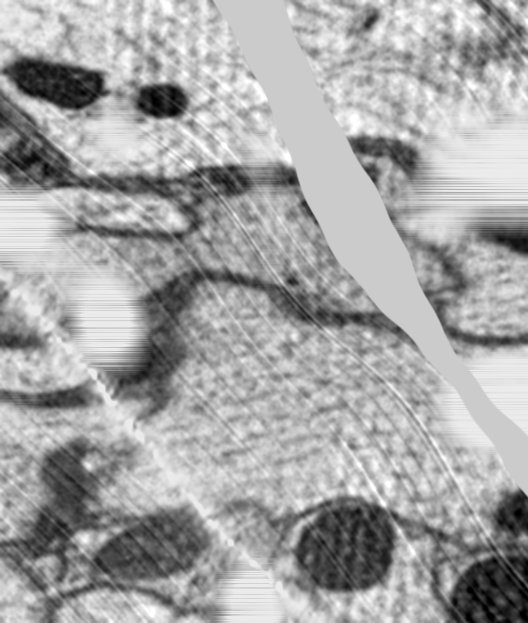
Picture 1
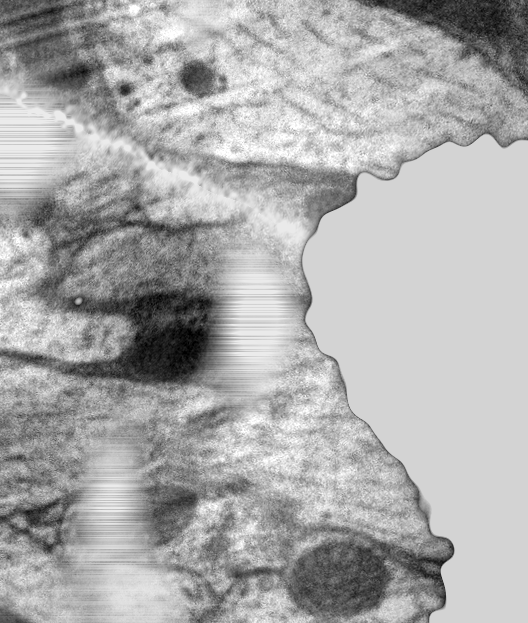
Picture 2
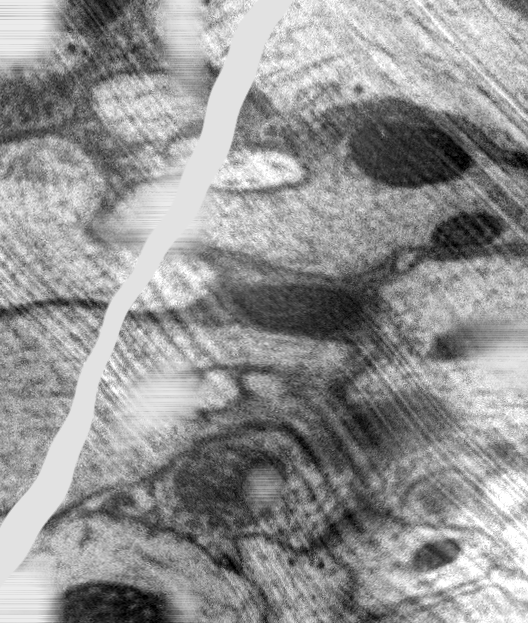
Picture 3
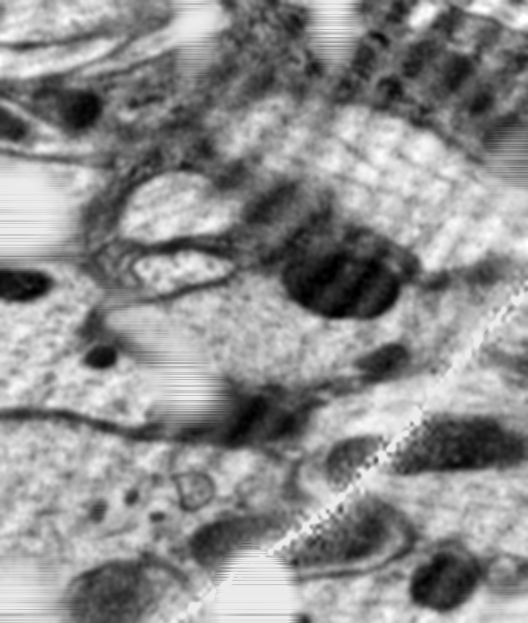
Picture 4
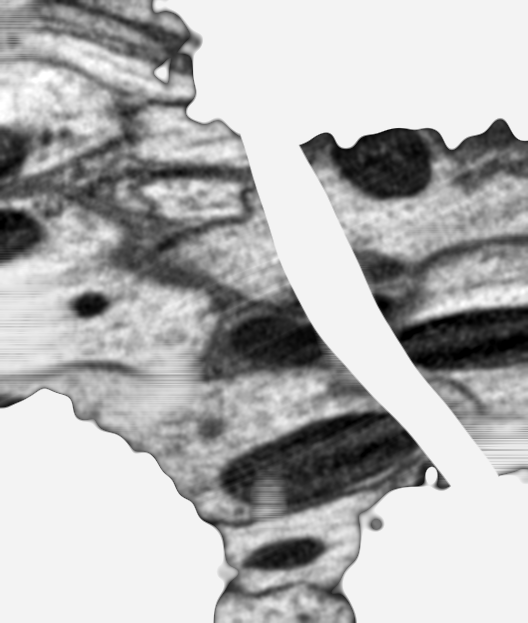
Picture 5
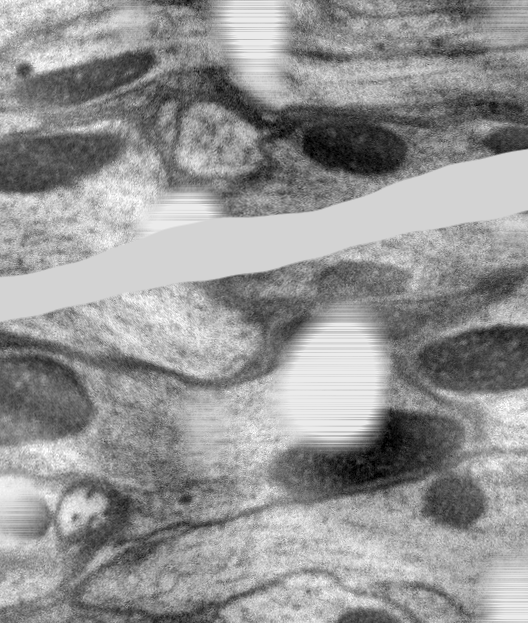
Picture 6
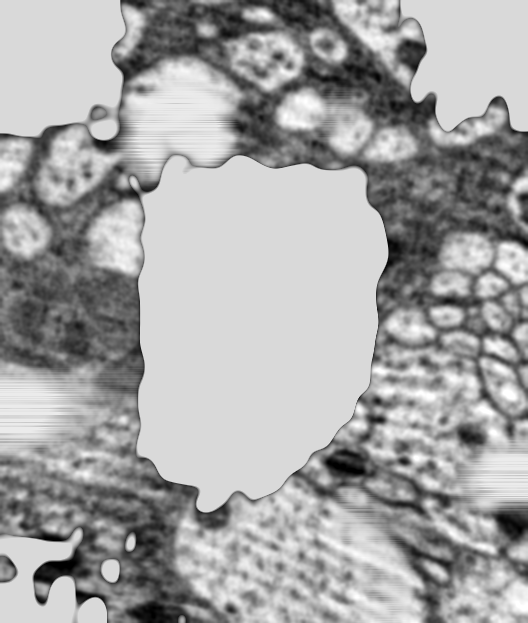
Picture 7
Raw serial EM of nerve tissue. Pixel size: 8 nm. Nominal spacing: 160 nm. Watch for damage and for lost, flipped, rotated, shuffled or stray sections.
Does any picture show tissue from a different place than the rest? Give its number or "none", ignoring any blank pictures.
7

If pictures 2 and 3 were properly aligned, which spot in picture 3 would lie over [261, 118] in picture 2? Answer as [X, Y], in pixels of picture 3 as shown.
[298, 74]

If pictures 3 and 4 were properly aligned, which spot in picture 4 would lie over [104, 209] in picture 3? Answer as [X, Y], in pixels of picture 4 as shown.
[64, 328]

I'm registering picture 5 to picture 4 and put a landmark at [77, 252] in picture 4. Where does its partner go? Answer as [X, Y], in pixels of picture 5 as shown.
[33, 191]

